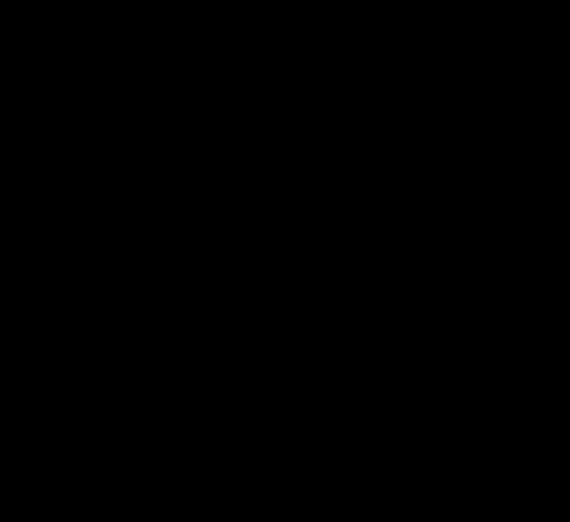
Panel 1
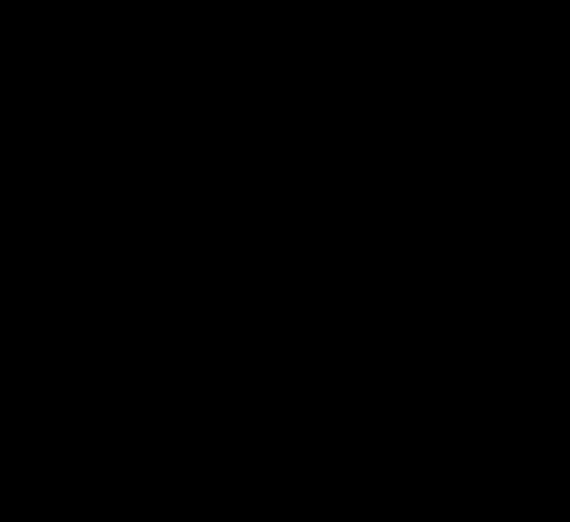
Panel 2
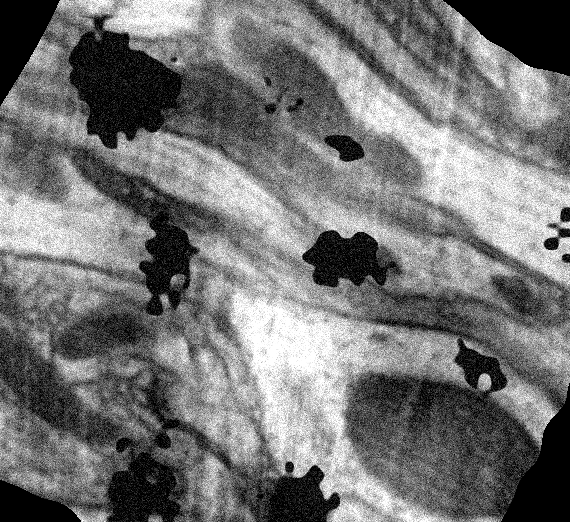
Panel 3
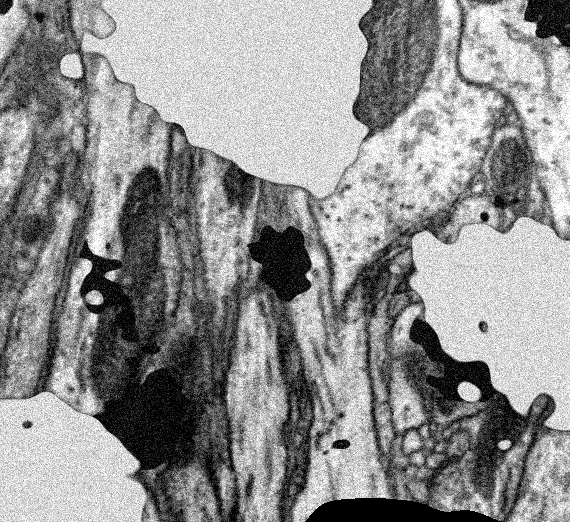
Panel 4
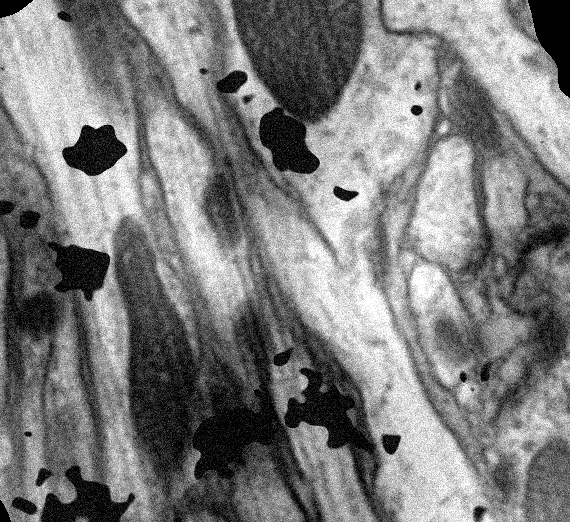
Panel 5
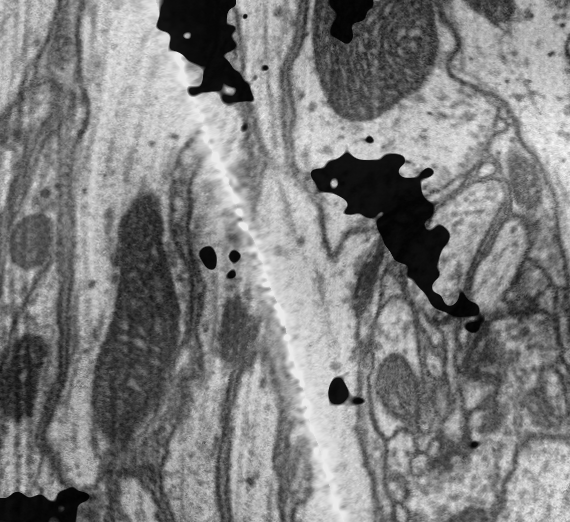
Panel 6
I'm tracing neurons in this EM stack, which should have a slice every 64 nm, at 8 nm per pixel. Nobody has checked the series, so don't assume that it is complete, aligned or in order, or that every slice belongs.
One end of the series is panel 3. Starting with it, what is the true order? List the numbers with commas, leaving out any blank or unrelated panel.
3, 4, 5, 6

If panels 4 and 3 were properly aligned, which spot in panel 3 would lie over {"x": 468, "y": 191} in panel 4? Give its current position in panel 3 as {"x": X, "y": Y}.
{"x": 265, "y": 451}

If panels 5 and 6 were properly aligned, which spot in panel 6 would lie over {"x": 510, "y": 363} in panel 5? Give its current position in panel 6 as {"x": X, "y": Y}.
{"x": 448, "y": 424}

